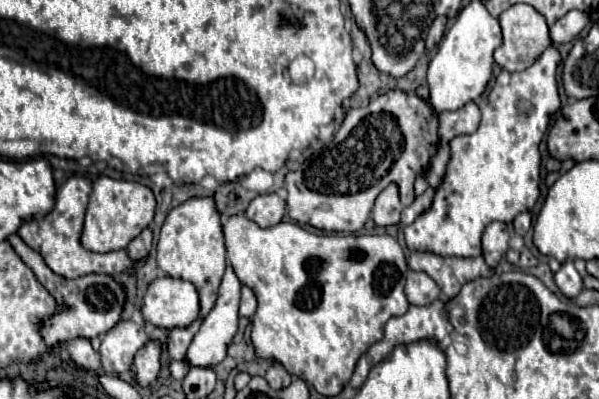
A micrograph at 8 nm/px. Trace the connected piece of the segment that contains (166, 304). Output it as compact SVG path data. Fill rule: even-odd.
M157 277L149 283L141 315L147 323L157 327L185 327L197 319L199 295L197 289L183 279Z

